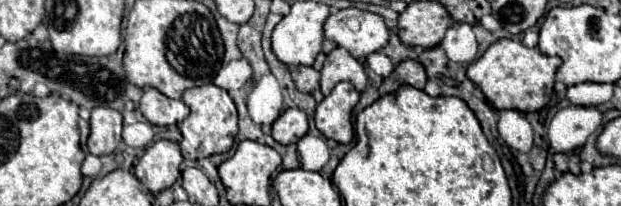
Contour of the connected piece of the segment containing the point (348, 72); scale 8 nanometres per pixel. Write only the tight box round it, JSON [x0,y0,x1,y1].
[322,47,368,95]

